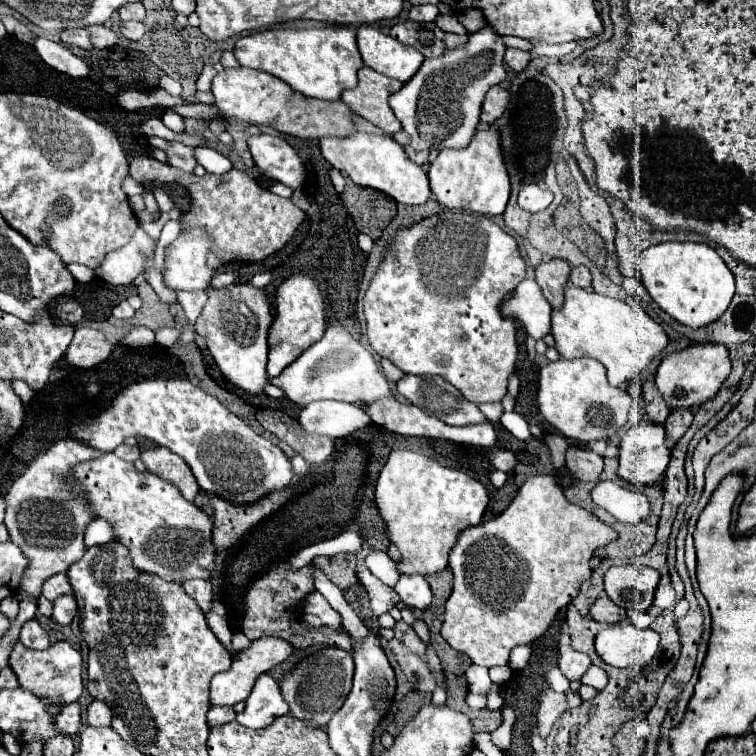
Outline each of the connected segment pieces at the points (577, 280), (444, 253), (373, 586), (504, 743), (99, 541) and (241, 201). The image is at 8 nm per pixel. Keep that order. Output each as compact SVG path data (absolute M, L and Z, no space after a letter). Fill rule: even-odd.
M576 265L570 271L570 283L576 287L590 287L592 279L590 279L590 269L584 265Z
M442 211L440 215L432 215L430 219L422 219L420 223L414 223L408 229L400 229L396 233L396 239L392 241L392 245L384 251L384 259L366 291L364 297L364 315L366 315L366 337L372 345L372 349L380 355L390 359L398 369L402 369L404 373L410 375L438 375L444 381L452 383L468 401L480 405L480 403L494 403L494 401L502 401L506 395L506 387L508 387L508 379L510 375L516 371L516 353L518 353L518 345L516 345L516 325L512 319L502 317L500 313L500 305L502 299L508 299L508 295L512 293L512 289L524 279L526 275L526 265L520 257L518 245L514 241L512 235L504 233L490 217L484 215L476 215L476 213L456 213L456 211Z
M358 569L358 571L356 571L356 577L358 577L358 581L364 585L364 589L368 591L372 617L380 617L382 613L388 613L390 607L396 605L398 593L396 593L394 589L386 587L382 581L378 581L368 569Z
M506 707L506 709L502 709L502 715L504 715L504 721L496 731L492 731L492 739L494 739L496 747L500 747L504 751L510 745L510 731L512 731L512 723L514 723L514 713L512 713L512 709Z
M94 519L94 523L90 523L90 527L86 529L86 535L84 535L86 547L104 545L112 539L114 539L114 527L104 519Z
M132 157L130 161L130 177L138 183L158 181L158 183L180 183L192 193L198 193L198 207L184 217L184 227L198 225L208 231L212 237L210 251L210 267L218 269L230 261L262 261L268 255L280 251L296 233L306 213L298 209L290 199L278 197L268 189L260 187L248 173L232 169L224 175L206 173L202 177L194 173L178 171L168 163L160 163L152 157ZM198 185L198 187L194 187Z

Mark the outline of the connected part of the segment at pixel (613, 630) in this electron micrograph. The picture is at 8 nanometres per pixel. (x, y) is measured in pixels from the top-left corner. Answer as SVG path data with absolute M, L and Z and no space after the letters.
M616 623L596 635L596 653L614 667L644 667L654 657L660 635L652 629L640 629L634 623Z

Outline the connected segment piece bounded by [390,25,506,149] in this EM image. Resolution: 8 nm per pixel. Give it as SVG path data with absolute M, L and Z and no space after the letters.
M494 27L472 33L468 43L458 49L446 49L442 57L424 59L418 73L390 97L390 107L402 129L410 135L414 149L462 149L476 133L480 107L486 91L506 79L504 43Z

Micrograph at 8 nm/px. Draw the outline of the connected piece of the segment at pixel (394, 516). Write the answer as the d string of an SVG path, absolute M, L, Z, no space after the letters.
M392 451L376 483L376 507L388 527L388 537L400 547L404 561L398 563L404 575L436 575L448 567L448 555L460 531L482 521L488 507L488 491L470 475L442 467L422 453Z

